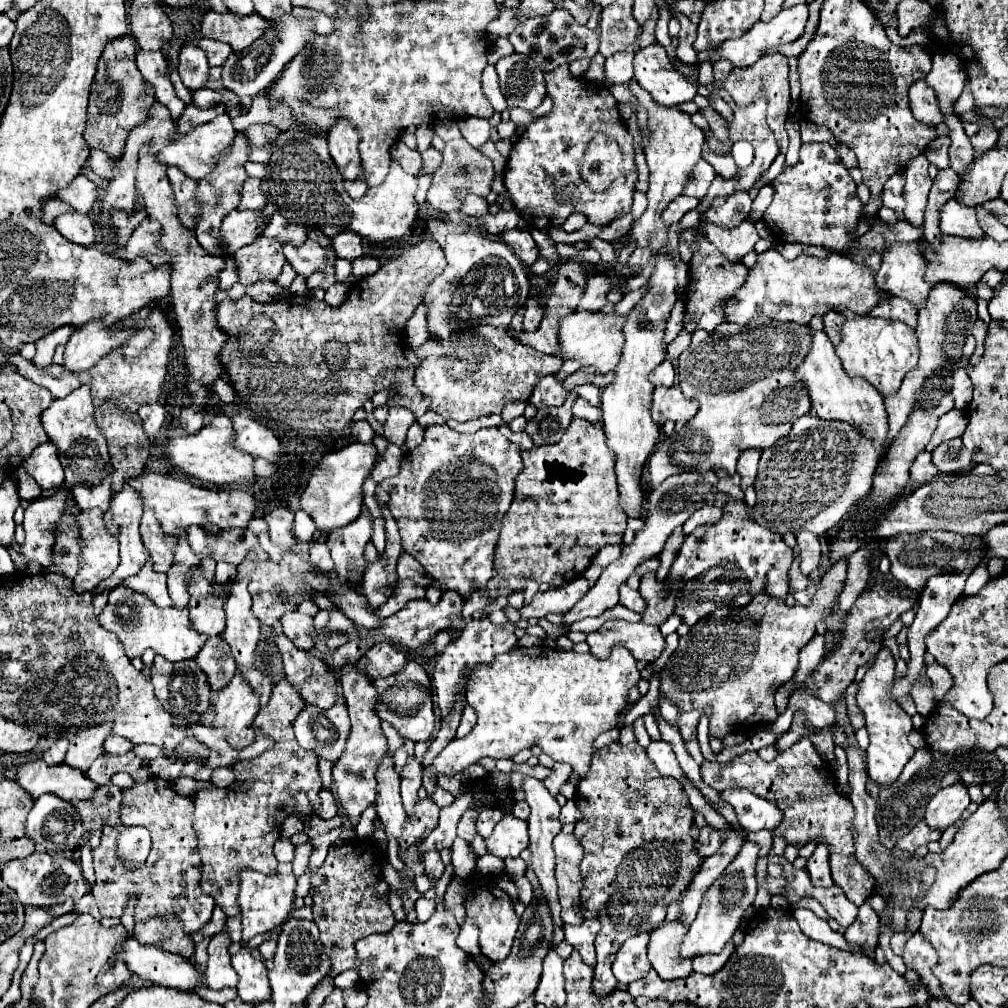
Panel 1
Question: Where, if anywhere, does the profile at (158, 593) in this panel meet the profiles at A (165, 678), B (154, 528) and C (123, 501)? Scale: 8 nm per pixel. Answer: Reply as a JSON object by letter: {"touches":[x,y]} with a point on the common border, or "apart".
{"A":"apart","B":{"touches":[154,569]},"C":{"touches":[136,573]}}

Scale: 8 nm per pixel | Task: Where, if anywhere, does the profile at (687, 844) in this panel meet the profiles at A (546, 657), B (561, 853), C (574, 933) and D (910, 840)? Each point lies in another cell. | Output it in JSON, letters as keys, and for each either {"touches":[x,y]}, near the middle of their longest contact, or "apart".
{"A":{"touches":[589,765]},"B":{"touches":[579,866]},"C":{"touches":[594,941]},"D":"apart"}

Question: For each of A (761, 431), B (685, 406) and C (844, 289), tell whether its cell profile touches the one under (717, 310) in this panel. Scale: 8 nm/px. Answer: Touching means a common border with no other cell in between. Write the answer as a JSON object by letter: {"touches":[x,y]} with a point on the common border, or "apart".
{"A":{"touches":[708,331]},"B":"apart","C":{"touches":[735,294]}}

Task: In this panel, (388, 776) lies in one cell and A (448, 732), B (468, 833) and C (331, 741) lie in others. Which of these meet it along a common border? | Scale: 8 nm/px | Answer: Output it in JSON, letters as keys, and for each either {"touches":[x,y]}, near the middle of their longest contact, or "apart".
{"A":"apart","B":"apart","C":"apart"}

